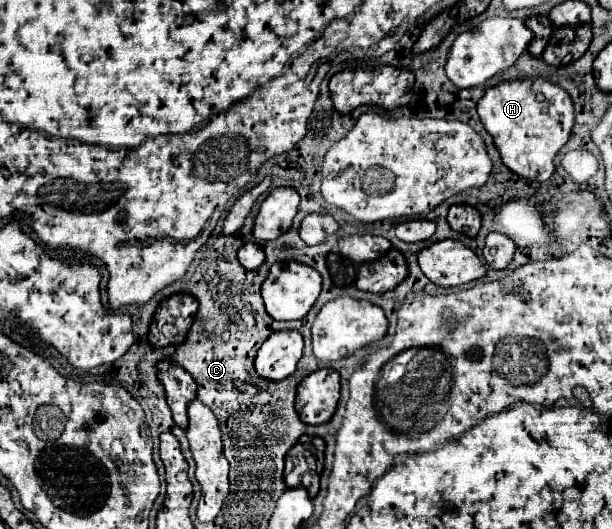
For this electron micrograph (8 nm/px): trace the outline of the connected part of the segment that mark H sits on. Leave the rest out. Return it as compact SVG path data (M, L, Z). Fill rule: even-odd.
M504 80L488 88L478 100L478 116L494 138L502 162L522 178L544 182L554 174L554 156L570 138L574 104L568 92L550 80Z

